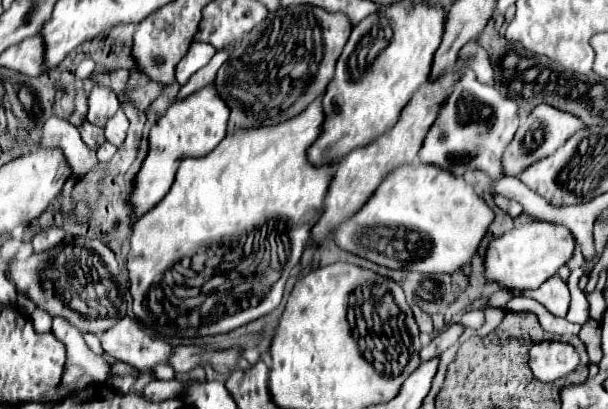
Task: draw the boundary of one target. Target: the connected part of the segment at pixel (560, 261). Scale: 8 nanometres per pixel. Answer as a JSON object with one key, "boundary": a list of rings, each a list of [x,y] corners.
{"boundary":[[[531,221],[513,227],[505,235],[491,241],[485,257],[485,277],[513,291],[537,289],[549,277],[553,277],[563,265],[567,265],[567,261],[573,257],[573,251],[575,237],[565,225],[553,221]]]}

